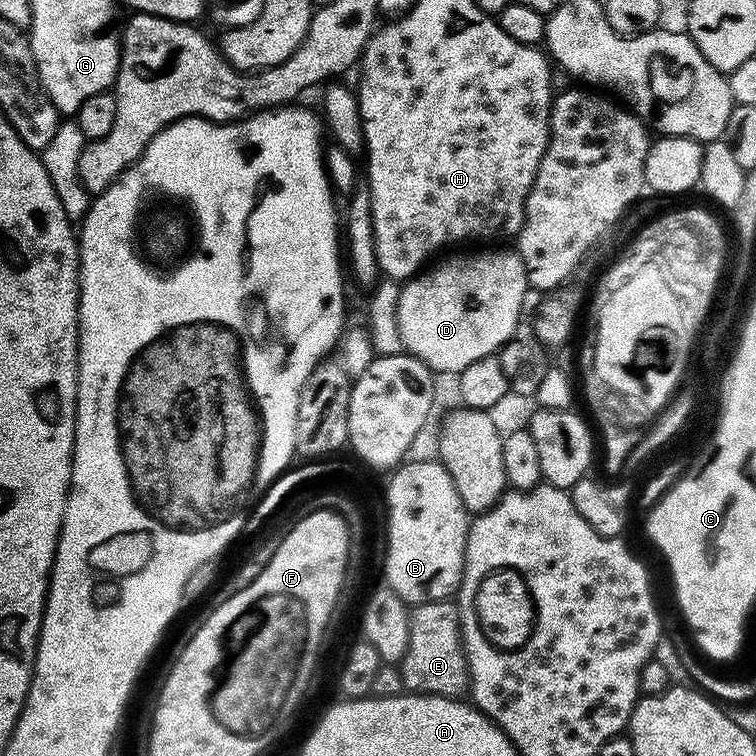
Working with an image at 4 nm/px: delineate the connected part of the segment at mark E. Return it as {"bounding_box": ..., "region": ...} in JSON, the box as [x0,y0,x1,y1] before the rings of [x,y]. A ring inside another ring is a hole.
{"bounding_box":[398,599,469,698],"region":[[[451,599],[431,600],[411,609],[410,642],[398,667],[409,693],[460,698],[469,691],[468,663],[460,637],[460,609]]]}

